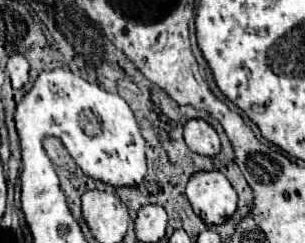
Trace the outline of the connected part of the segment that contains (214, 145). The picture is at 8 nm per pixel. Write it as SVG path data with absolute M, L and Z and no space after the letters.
M190 119L184 125L186 145L200 155L216 155L220 151L220 139L214 127L204 119Z

